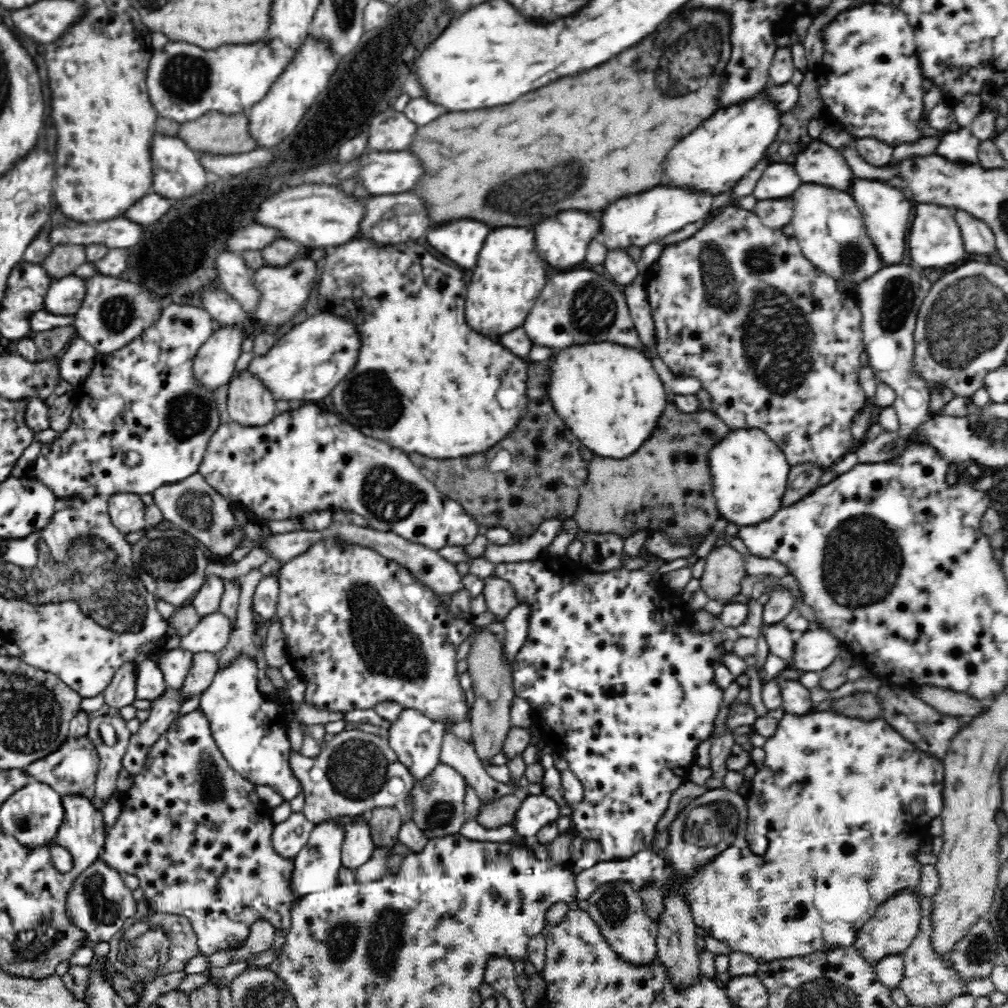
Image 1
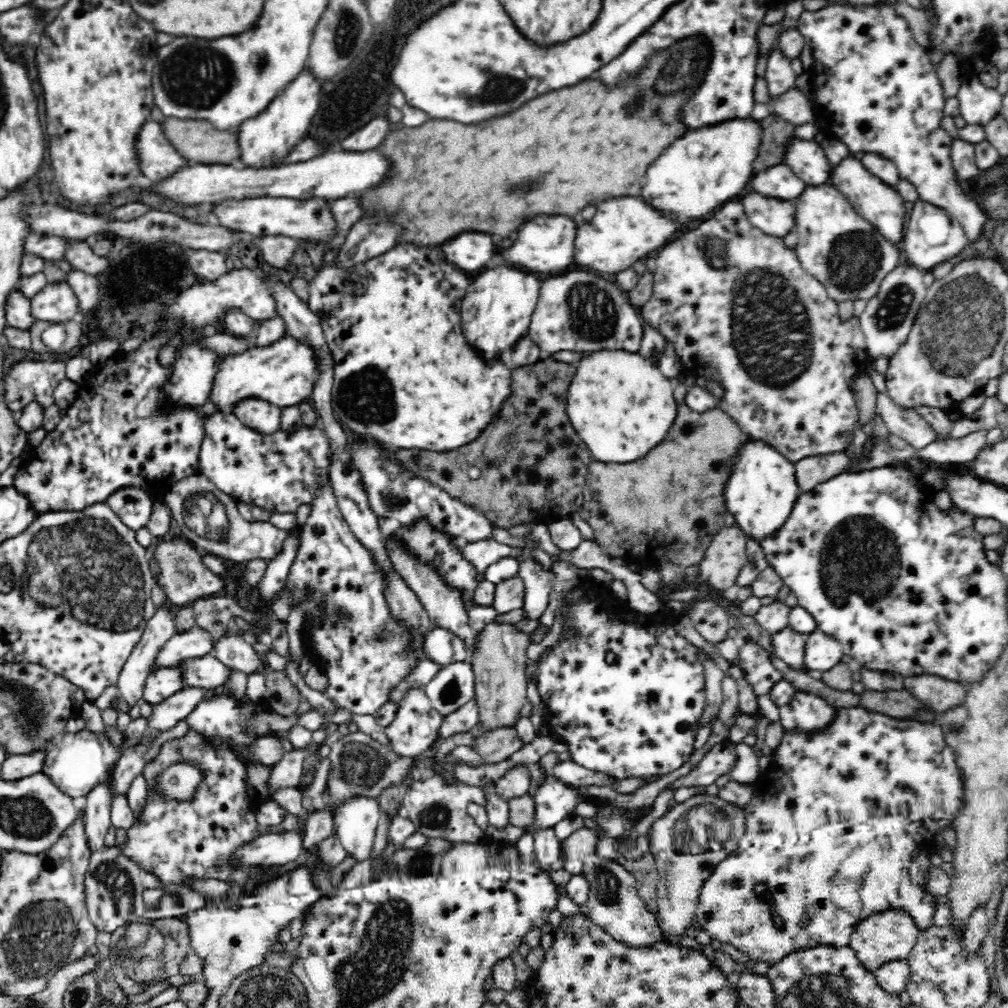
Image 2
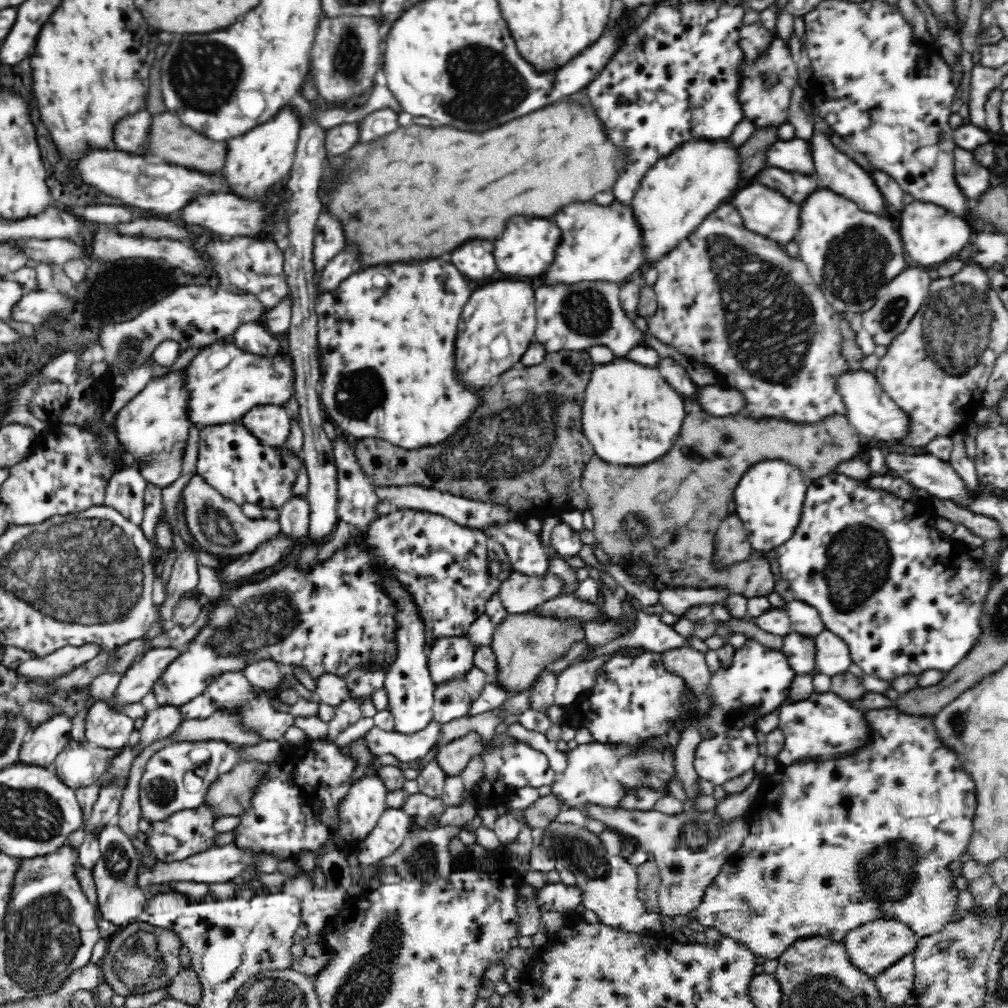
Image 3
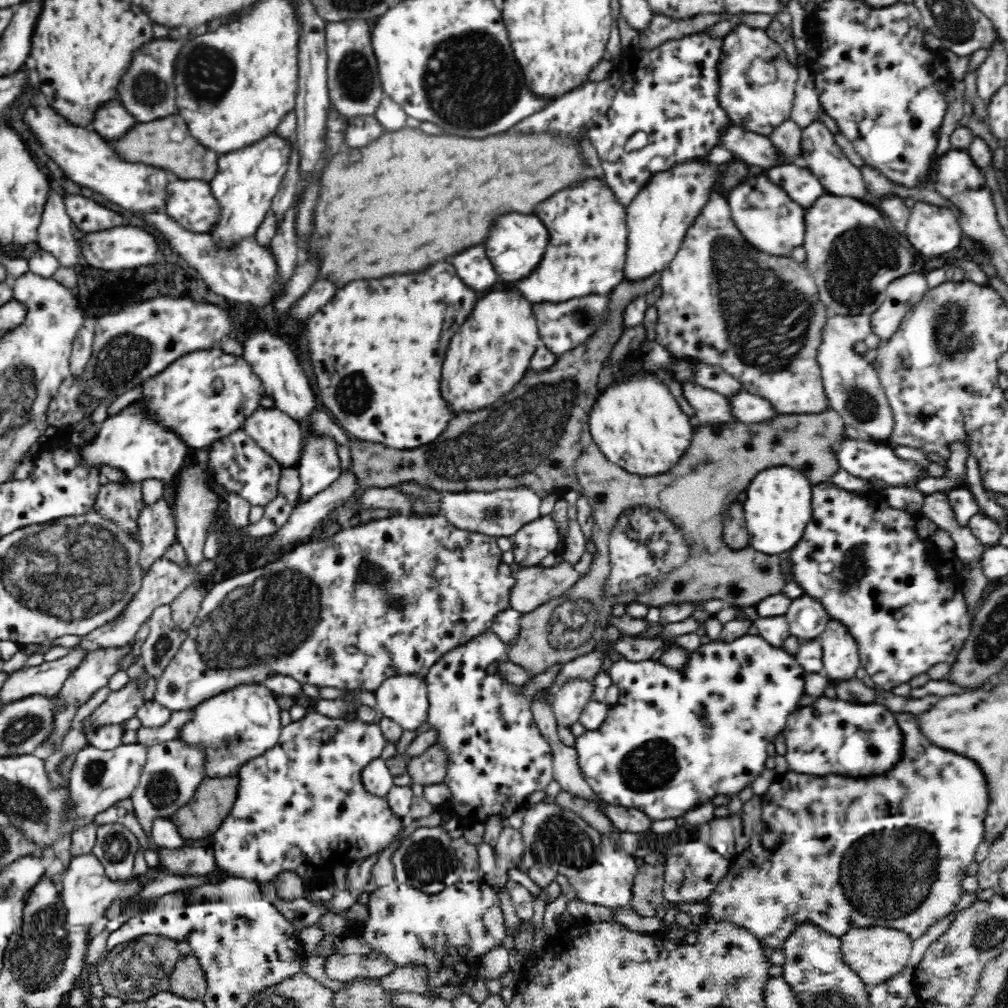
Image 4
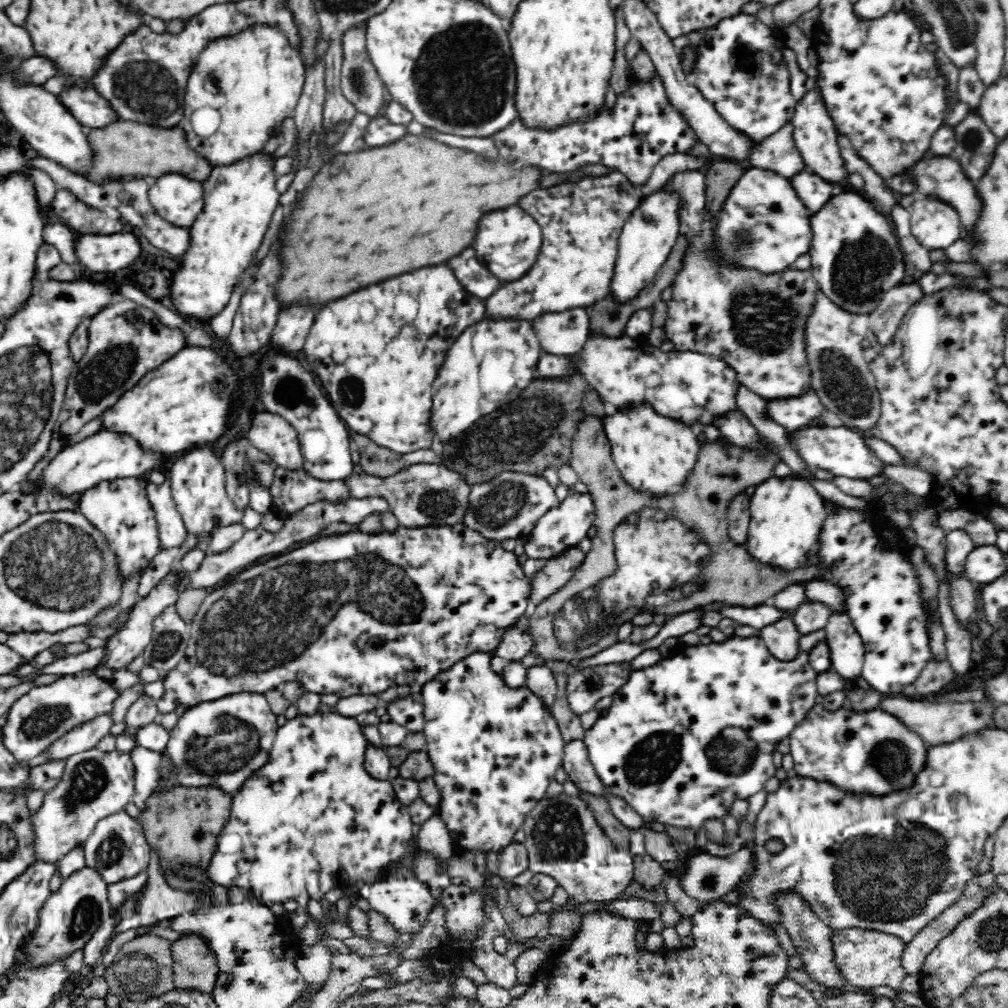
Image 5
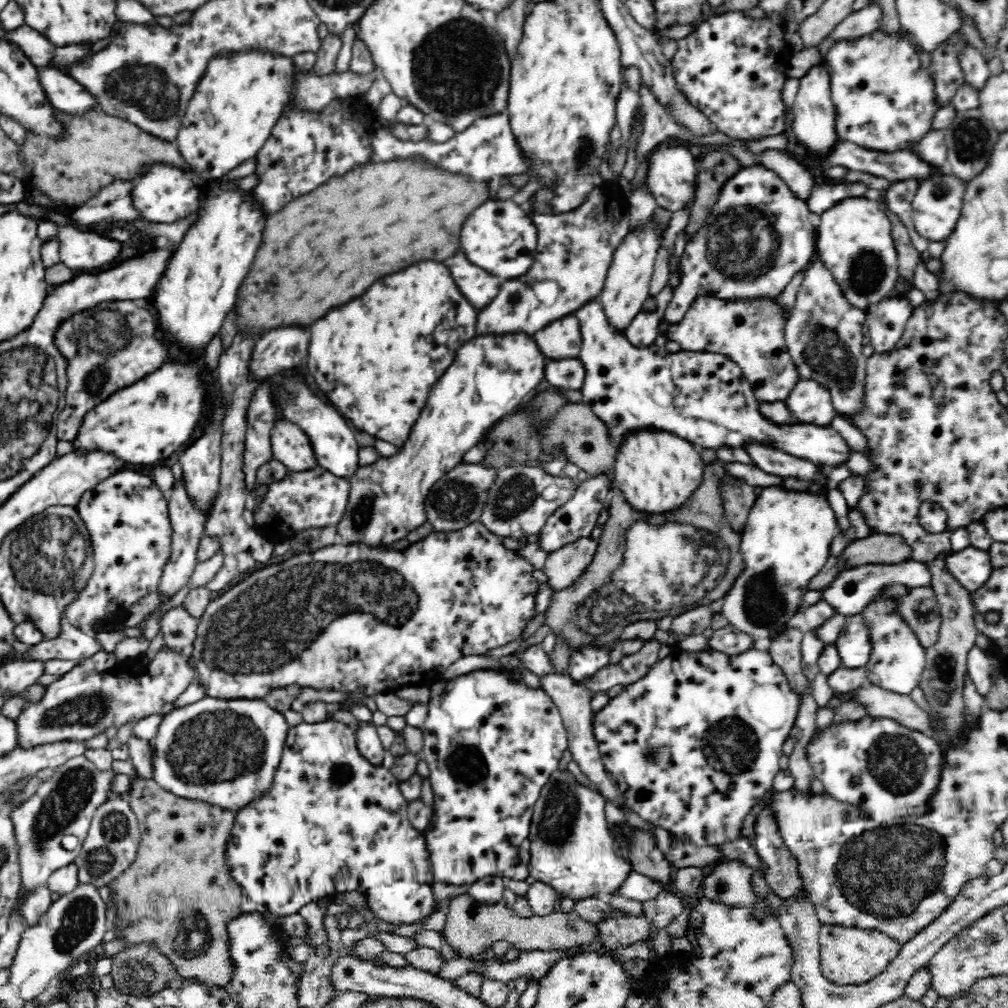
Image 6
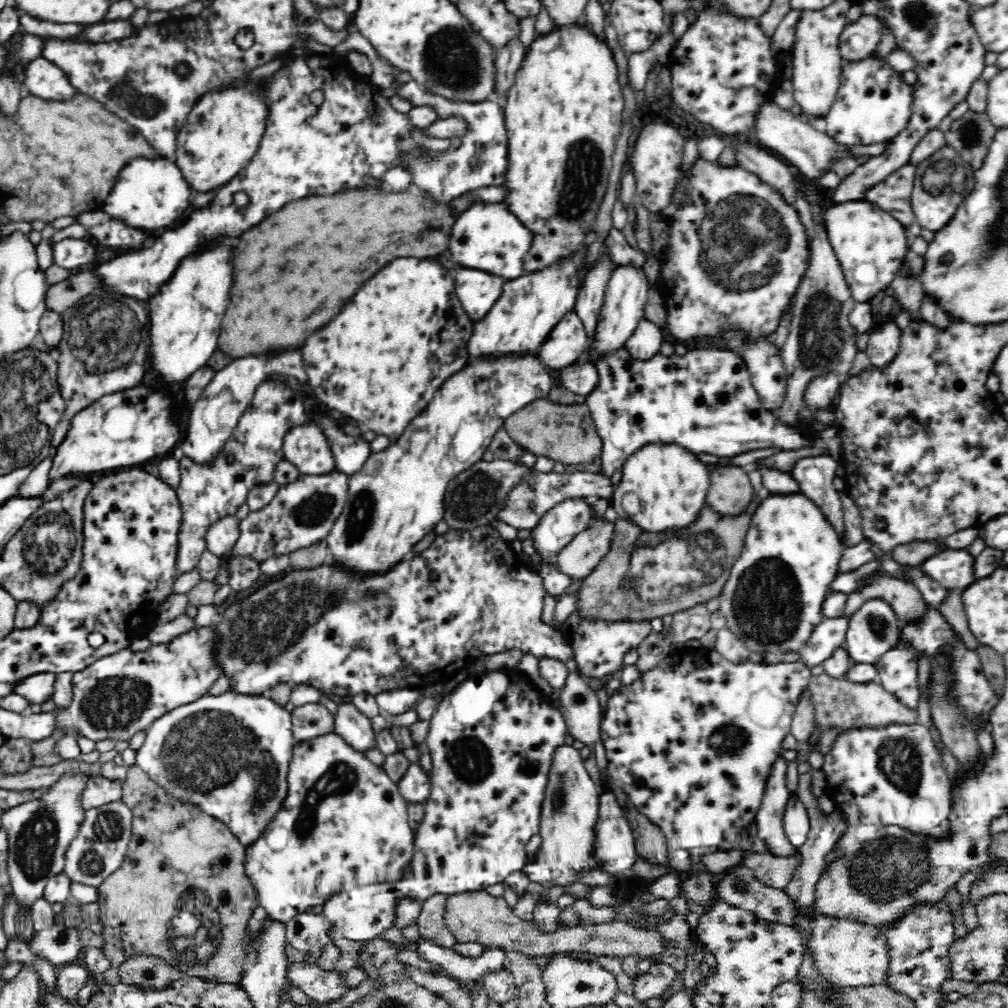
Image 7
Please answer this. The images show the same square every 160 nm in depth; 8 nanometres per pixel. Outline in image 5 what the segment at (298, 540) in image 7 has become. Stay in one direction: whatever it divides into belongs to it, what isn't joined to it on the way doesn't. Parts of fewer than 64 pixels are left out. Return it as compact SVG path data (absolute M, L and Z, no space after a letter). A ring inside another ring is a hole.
M278 467L274 475L274 482L269 488L271 496L271 505L269 510L272 510L274 514L287 514L291 516L305 509L310 504L316 504L316 502L327 502L327 504L333 504L334 506L342 506L346 500L354 498L352 495L352 487L350 482L346 480L331 481L330 479L321 479L312 475L308 470L292 471L285 470Z

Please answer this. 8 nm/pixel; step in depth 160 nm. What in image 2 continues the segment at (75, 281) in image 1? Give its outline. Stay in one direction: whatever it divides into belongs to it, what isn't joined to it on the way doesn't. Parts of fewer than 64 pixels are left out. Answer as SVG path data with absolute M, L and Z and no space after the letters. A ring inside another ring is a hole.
M67 282L49 283L29 299L34 321L62 324L80 315L79 300Z

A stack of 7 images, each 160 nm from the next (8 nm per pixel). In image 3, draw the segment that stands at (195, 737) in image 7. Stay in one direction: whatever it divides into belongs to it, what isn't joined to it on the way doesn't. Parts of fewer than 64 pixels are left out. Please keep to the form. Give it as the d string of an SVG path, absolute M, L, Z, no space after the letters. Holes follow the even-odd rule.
M227 672L226 675L219 677L209 687L206 696L212 701L216 713L230 712L230 714L238 716L240 726L244 730L258 734L258 738L265 741L278 742L289 726L294 724L294 716L275 708L275 694L263 689L255 690L243 672Z

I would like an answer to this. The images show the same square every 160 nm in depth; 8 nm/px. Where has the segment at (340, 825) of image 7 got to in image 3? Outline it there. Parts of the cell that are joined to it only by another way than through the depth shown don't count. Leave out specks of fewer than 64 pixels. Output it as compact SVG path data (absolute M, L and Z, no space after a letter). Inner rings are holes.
M430 721L420 732L402 734L396 731L381 730L374 725L362 736L362 743L370 754L381 757L392 754L398 760L416 762L423 758L440 741L440 723ZM308 738L304 744L286 750L265 762L267 767L251 790L250 808L240 815L231 844L253 856L273 856L278 862L294 862L298 868L302 852L311 852L316 861L322 856L322 850L328 848L350 854L352 847L344 841L340 827L341 809L350 794L356 768L350 748L330 738Z

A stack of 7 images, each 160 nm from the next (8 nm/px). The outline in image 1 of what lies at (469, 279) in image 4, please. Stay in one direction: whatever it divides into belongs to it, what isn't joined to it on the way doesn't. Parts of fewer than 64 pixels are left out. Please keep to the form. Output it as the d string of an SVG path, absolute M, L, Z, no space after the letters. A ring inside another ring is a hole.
M454 222L454 226L432 230L428 242L458 266L472 268L477 266L488 234L490 230L480 222Z

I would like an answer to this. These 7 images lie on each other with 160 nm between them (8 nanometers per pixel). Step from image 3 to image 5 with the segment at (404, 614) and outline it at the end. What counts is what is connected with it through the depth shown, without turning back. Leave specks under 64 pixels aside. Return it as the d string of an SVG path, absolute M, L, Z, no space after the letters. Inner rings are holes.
M420 693L396 698L388 704L389 720L406 728L408 732L420 732L424 728L423 699Z

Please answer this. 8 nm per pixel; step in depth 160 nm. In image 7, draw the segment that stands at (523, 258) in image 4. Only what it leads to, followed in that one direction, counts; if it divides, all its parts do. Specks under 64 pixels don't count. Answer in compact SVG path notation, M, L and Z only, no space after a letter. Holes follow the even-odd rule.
M474 204L466 212L462 212L450 232L448 250L452 260L464 268L478 268L490 274L504 276L514 280L520 276L522 254L530 248L530 234L526 228L512 216L506 214L506 206L502 204Z

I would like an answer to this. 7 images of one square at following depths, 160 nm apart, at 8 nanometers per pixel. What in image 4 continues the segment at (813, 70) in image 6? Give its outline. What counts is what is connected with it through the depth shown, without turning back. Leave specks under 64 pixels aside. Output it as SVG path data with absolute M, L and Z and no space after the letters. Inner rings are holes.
M814 119L801 130L801 151L804 162L808 162L810 172L816 174L828 192L832 192L832 194L854 194L854 198L860 198L860 200L869 194L863 176L860 174L860 168L852 166L842 147L836 143L834 135L830 133L820 119Z

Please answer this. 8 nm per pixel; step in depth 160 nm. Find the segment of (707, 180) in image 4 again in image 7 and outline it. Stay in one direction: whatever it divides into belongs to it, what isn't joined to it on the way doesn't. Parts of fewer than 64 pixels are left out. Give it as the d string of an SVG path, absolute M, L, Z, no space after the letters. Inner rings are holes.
M617 267L608 280L608 288L603 305L599 310L599 320L594 328L594 337L579 354L573 364L590 364L595 366L606 356L625 348L626 342L638 329L639 323L645 318L645 308L648 300L650 284L643 268Z

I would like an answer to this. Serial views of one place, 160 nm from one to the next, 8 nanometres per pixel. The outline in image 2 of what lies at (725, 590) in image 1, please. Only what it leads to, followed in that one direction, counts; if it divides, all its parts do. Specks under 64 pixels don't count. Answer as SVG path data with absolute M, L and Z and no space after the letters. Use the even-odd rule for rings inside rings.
M724 525L720 528L699 564L702 580L721 591L733 586L747 561L748 538L742 527Z

